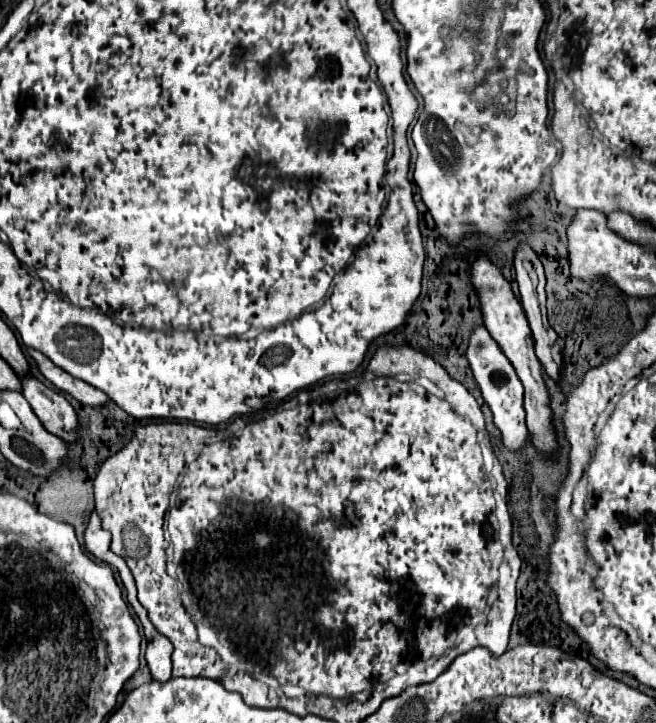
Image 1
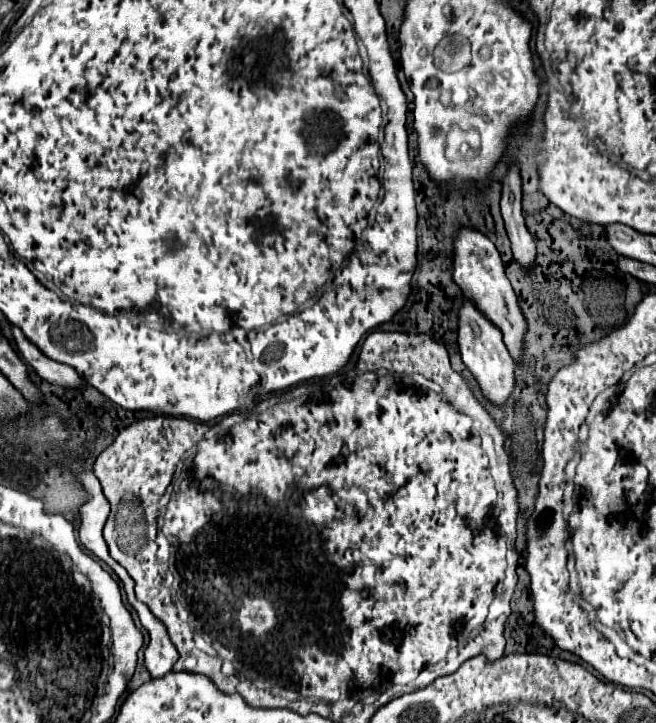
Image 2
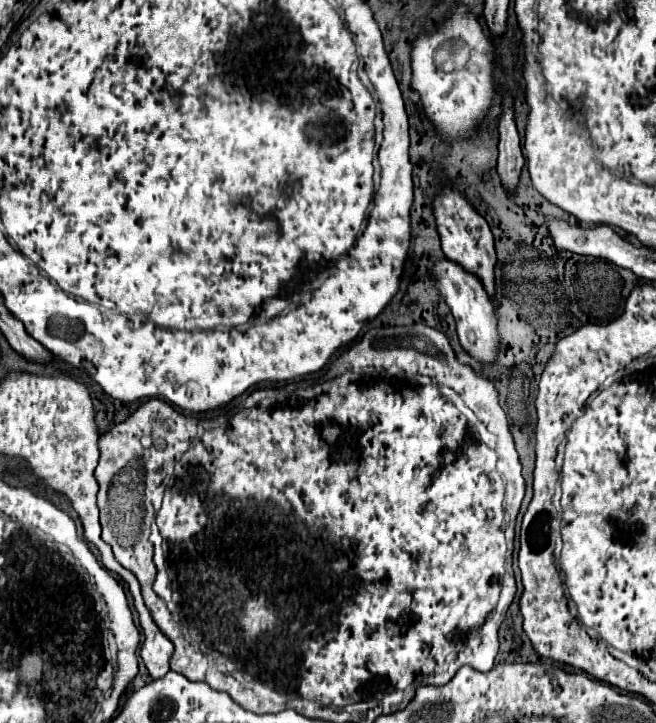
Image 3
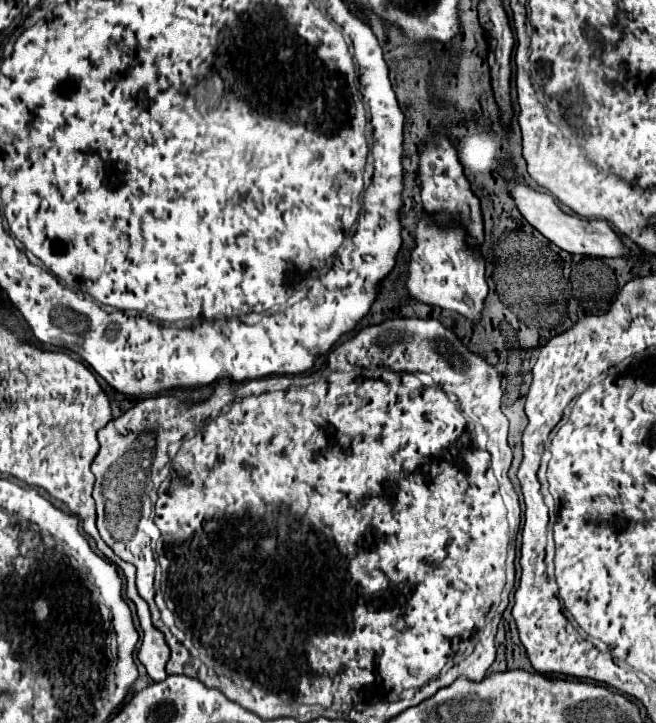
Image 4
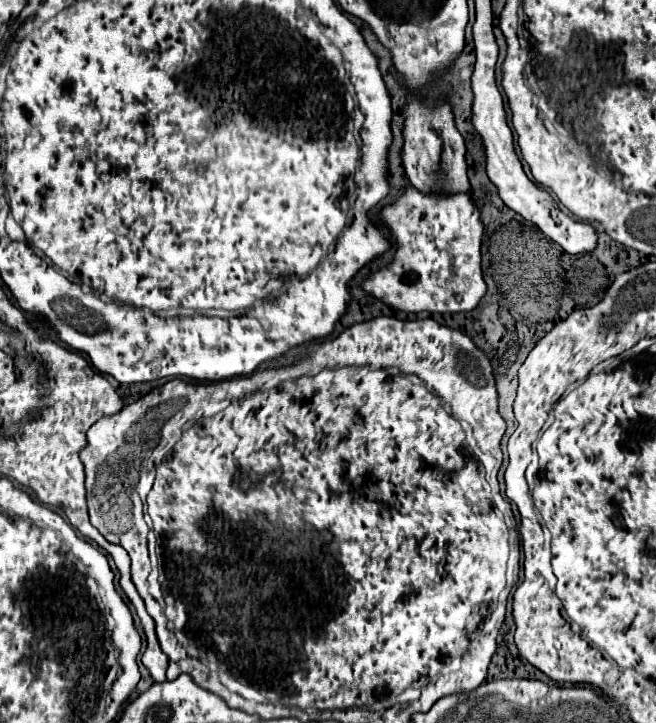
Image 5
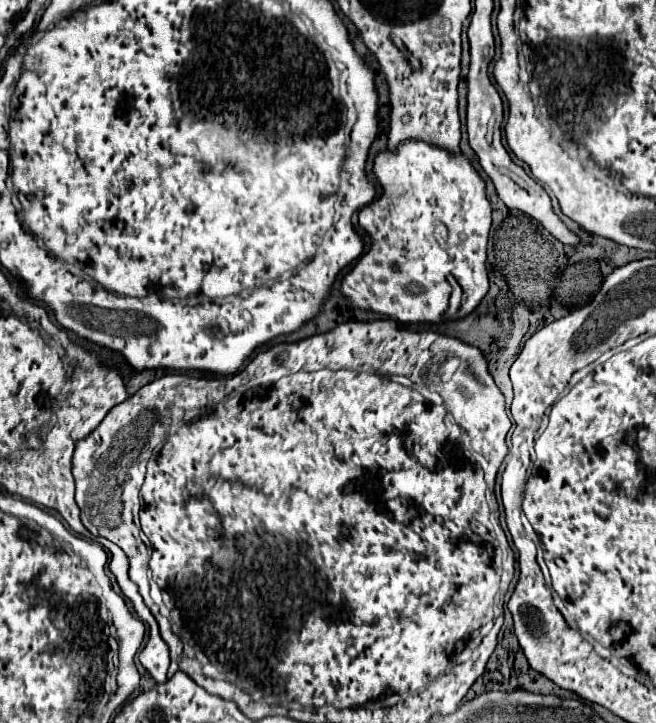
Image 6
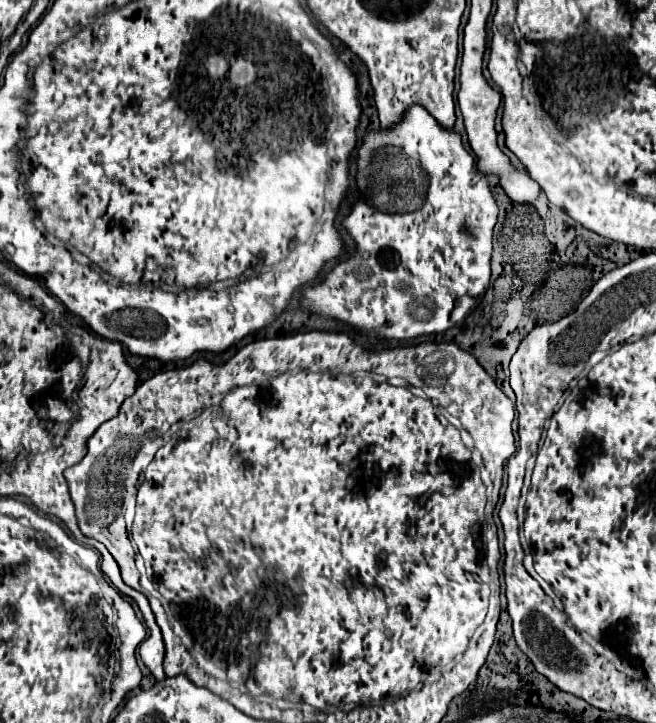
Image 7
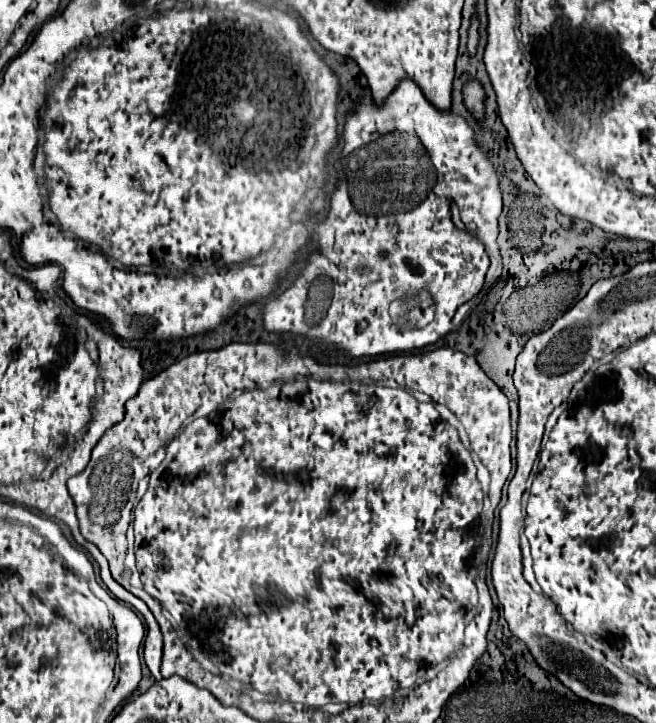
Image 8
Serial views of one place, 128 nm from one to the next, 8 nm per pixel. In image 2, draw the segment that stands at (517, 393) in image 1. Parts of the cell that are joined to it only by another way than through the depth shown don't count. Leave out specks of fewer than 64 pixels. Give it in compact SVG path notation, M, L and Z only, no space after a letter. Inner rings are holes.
M466 300L464 308L460 308L460 330L458 330L457 342L460 346L462 360L468 366L468 370L474 374L474 378L478 380L484 398L490 400L494 406L504 408L516 386L516 378L514 378L516 362L508 354L508 350L502 342L500 330L496 326L492 326L484 318L484 314L480 310L476 310L476 306L470 300Z

